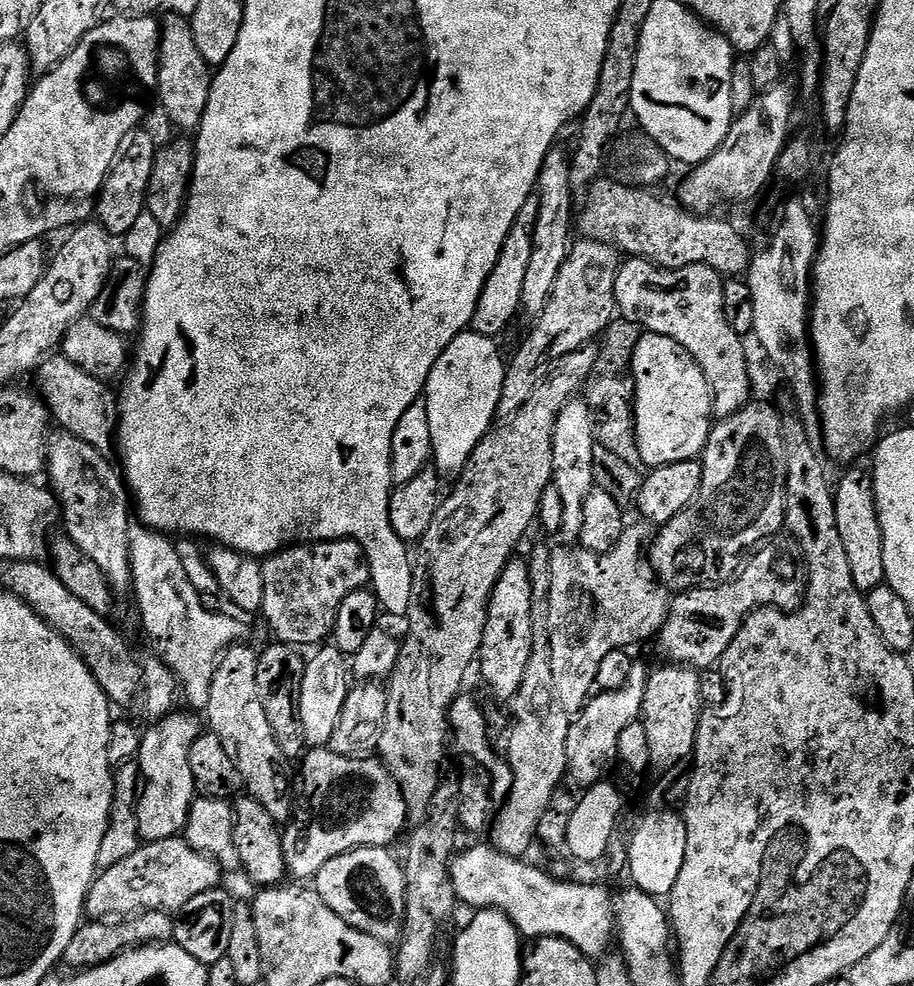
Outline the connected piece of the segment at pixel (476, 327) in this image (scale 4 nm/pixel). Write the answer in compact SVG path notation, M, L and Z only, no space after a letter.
M539 199L526 201L522 210L518 210L518 218L514 218L514 226L510 226L510 234L506 234L506 242L498 254L498 262L486 278L482 294L478 298L478 306L474 310L471 331L480 335L500 338L500 335L512 324L512 319L521 315L522 286L526 279L526 269L530 263L530 246L534 238L534 226L538 222Z

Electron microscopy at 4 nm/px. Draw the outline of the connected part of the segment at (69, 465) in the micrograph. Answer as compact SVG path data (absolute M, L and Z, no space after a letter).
M60 434L48 445L46 476L52 479L50 488L58 501L59 511L64 511L63 531L80 547L82 554L91 558L98 565L98 570L106 574L112 588L124 594L132 587L132 532L128 528L130 493L117 465L115 468L112 462L77 436Z

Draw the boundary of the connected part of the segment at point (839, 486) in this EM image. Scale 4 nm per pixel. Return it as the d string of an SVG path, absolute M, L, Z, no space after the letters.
M852 466L848 473L841 478L840 481L835 481L834 495L836 497L836 517L838 518L838 534L842 538L842 546L846 546L846 559L850 561L850 574L854 578L854 586L858 586L858 590L865 594L873 592L875 588L881 587L885 583L884 575L886 574L886 562L884 561L884 543L882 542L882 526L880 525L880 515L876 509L876 495L874 494L874 486L872 485L872 473L865 470L864 472L860 466Z

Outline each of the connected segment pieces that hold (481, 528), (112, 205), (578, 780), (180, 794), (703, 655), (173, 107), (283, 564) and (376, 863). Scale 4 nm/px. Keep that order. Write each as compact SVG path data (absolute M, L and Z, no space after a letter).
M590 343L584 348L574 350L570 354L566 354L560 361L558 366L553 367L546 379L540 382L540 385L532 392L532 397L526 402L526 406L522 406L522 410L518 410L518 414L507 417L501 426L493 427L487 436L482 438L479 446L474 450L473 456L469 458L468 465L460 476L460 479L451 485L452 493L445 495L441 499L440 504L436 508L434 514L434 522L430 522L430 530L426 530L424 537L419 540L417 550L414 552L414 563L412 566L412 593L408 599L408 615L406 617L408 624L408 637L403 637L400 645L400 657L394 666L390 677L390 683L387 685L386 691L388 693L388 701L386 702L386 718L382 726L382 738L378 742L378 759L383 764L385 770L397 780L400 784L400 789L404 795L404 801L408 807L409 817L413 821L419 822L426 818L428 807L430 806L430 798L434 798L434 790L438 790L442 779L440 771L444 768L444 747L450 744L450 729L448 712L451 710L452 703L455 702L456 697L461 695L462 688L460 683L468 676L468 667L473 667L474 661L477 659L480 647L482 646L482 634L484 633L484 626L488 621L488 599L494 590L494 586L498 582L498 578L502 574L502 570L507 566L509 560L513 559L516 547L520 544L520 539L528 532L528 527L531 524L535 525L538 520L538 513L540 511L540 499L546 490L546 486L552 483L552 471L554 470L554 426L556 425L556 415L566 407L567 404L577 395L576 392L581 391L582 385L587 381L588 375L594 370L594 362L596 361L595 343Z
M143 126L122 138L122 146L94 204L95 219L107 230L109 237L122 238L128 233L130 226L134 226L138 214L146 211L150 174L154 170L157 151L154 141L150 139L150 134L146 134Z
M640 662L633 663L625 685L612 692L601 691L593 695L584 706L584 711L575 717L566 738L566 758L568 759L567 779L583 790L599 784L605 779L604 771L617 759L618 734L623 734L626 726L641 719L644 707L644 695L648 685L649 669L644 669Z
M173 710L162 719L155 721L152 728L144 728L140 737L140 754L138 763L140 766L140 779L142 791L136 802L136 817L138 818L138 830L141 841L161 840L171 836L179 836L187 829L188 812L192 809L193 800L197 799L196 783L194 774L190 774L190 746L200 737L202 731L202 720L191 711L180 712Z
M777 534L759 545L742 567L724 584L692 588L671 597L668 617L660 628L658 643L665 661L697 670L715 669L738 634L745 618L757 608L794 612L804 605L808 573L804 551L794 536Z
M187 15L167 16L163 17L160 30L158 104L166 110L166 114L170 114L170 122L174 122L176 129L184 134L192 134L199 129L206 114L214 72L206 58L202 58L202 53L198 51L198 45L194 42L191 19Z
M317 540L293 544L281 548L273 556L267 557L262 565L262 581L265 586L262 599L262 617L264 616L269 630L276 635L273 637L279 643L293 646L323 645L331 637L342 602L346 602L346 597L349 594L368 588L370 584L368 555L364 553L363 546L357 540Z
M352 848L346 854L338 854L316 872L314 890L342 922L392 946L404 935L406 878L403 863L390 853L388 848Z

